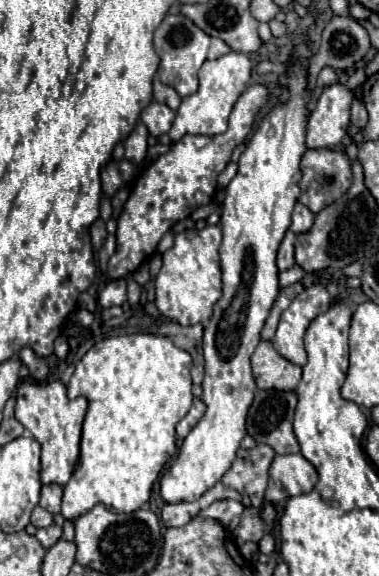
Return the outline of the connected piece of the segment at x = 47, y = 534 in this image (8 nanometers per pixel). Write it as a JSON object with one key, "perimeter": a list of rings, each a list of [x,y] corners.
{"perimeter":[[[59,517],[51,527],[37,529],[37,533],[35,533],[35,537],[39,539],[39,543],[41,543],[45,549],[53,547],[53,545],[61,539],[61,535],[63,535],[63,519],[61,519],[61,517]]]}

